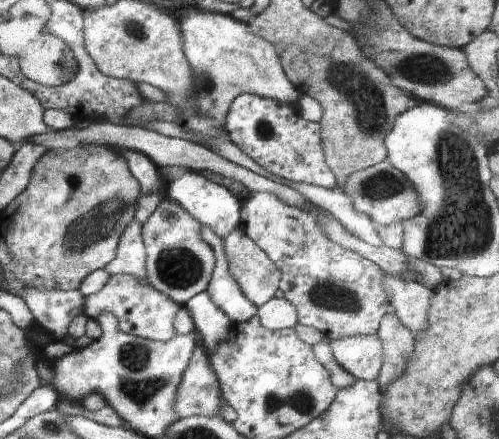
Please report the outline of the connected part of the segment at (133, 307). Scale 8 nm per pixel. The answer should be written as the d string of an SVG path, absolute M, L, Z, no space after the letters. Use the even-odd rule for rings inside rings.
M115 274L109 279L109 283L103 286L97 293L87 296L85 301L85 315L97 319L97 315L111 311L117 318L121 333L133 334L151 341L169 341L176 331L173 327L175 314L180 305L175 303L165 293L157 291L147 279L141 281L133 275Z

